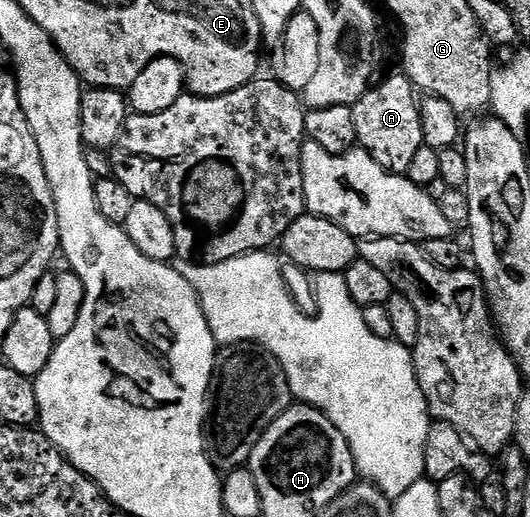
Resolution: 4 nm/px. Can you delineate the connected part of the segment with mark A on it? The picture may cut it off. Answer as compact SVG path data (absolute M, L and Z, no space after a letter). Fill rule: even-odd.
M405 75L390 77L367 89L364 96L353 105L356 119L358 145L365 149L380 167L389 173L405 175L416 151L424 143L422 140L422 111L416 86ZM415 93L415 94L414 94Z

